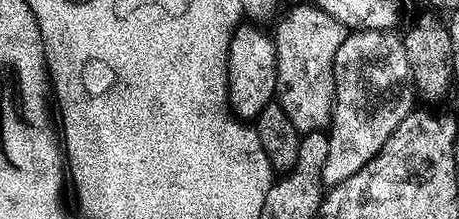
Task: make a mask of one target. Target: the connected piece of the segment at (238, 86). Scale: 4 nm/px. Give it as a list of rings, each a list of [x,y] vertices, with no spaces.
[[[239,24],[230,40],[226,64],[226,99],[233,115],[243,122],[253,122],[275,100],[276,92],[273,36],[255,24]]]

